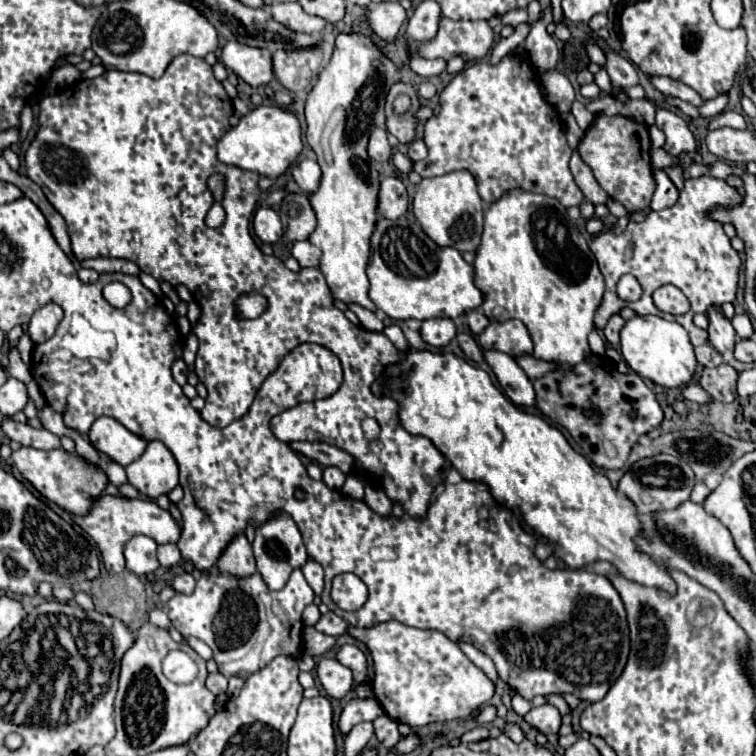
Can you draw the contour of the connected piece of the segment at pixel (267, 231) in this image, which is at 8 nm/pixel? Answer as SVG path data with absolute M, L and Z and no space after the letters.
M258 208L252 224L254 224L256 236L266 244L274 244L282 238L282 232L284 232L282 222L272 208Z

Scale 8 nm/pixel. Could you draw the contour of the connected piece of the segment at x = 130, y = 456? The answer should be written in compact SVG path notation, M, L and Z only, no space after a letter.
M110 416L98 418L92 424L88 436L96 450L108 454L120 466L128 466L130 462L138 460L148 446L142 436L130 432L124 424Z

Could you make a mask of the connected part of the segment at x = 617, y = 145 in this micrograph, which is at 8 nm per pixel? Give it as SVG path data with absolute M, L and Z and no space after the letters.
M598 114L594 124L584 134L578 152L582 160L592 168L598 184L604 188L604 192L624 204L628 210L640 210L650 204L652 192L656 188L652 180L652 168L650 168L650 136L648 128L632 118L624 116L604 116Z

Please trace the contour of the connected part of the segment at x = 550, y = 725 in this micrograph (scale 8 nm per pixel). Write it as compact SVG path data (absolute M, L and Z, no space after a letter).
M550 704L532 708L532 710L524 716L524 720L526 720L532 728L536 728L536 730L540 730L540 732L544 732L544 734L558 734L558 730L560 730L560 726L562 726L562 716L560 716L558 708L550 706Z

